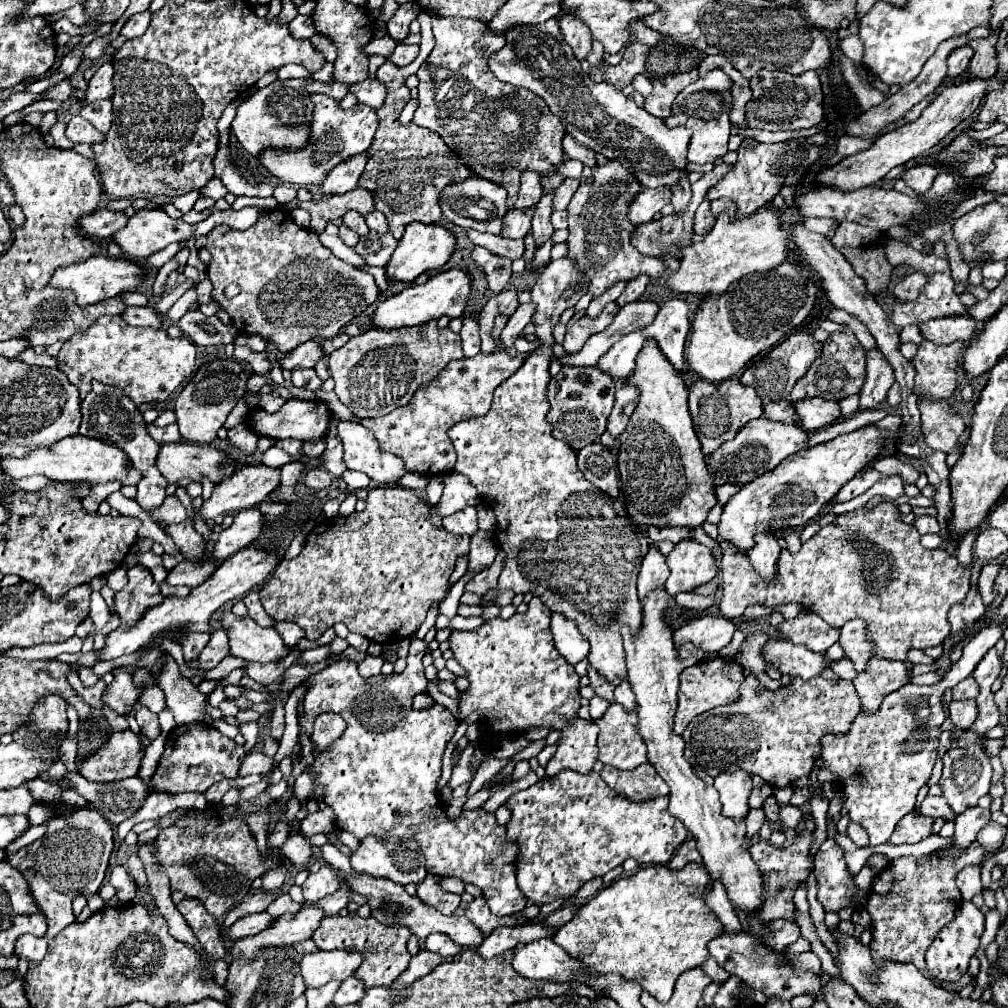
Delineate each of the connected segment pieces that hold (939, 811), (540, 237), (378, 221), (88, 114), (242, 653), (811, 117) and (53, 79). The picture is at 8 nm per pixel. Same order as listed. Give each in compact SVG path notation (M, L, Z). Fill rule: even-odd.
M926 797L922 801L922 807L920 807L922 815L926 817L932 817L932 819L944 819L944 821L954 821L956 819L956 813L950 809L950 805L946 803L944 797Z
M554 189L548 191L536 205L534 217L532 217L532 233L536 239L536 245L542 245L544 241L548 241L554 233L554 227L550 223L550 215L552 215L552 199L554 199Z
M374 211L374 213L366 215L366 223L368 223L368 227L370 227L372 231L376 231L376 233L382 233L382 235L386 235L386 233L388 233L386 217L384 217L382 213L378 213L378 211Z
M108 99L106 101L94 101L86 107L82 107L80 115L86 121L90 121L98 131L108 133L110 125L112 125L112 103Z
M228 611L224 613L222 627L228 629L230 653L248 663L278 663L290 653L290 647L282 641L276 629L264 629L256 625L250 617L242 619Z
M762 69L756 77L750 79L752 101L746 105L746 121L752 123L752 129L764 131L788 131L814 127L824 117L822 107L822 87L816 71L806 71L804 75L790 75L786 71L766 71Z
M56 72L51 77L46 77L35 81L32 84L29 84L26 87L26 92L33 93L33 94L40 94L49 87L55 85L56 83L66 79L67 75L63 72Z

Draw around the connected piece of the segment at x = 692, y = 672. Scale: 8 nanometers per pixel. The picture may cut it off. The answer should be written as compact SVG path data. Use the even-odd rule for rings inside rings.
M712 659L712 661L700 661L688 669L684 669L686 673L682 673L682 685L678 691L678 706L676 711L676 727L674 731L680 735L686 725L700 713L732 703L738 699L738 687L744 681L742 675L742 667L734 661L734 659Z

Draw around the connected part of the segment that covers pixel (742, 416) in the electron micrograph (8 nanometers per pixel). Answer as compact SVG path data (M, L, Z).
M698 379L696 383L690 385L688 405L690 405L694 431L702 443L704 455L714 453L714 449L718 449L718 445L734 439L738 429L742 429L748 421L762 417L762 413L764 413L762 401L758 399L754 387L742 385L738 379L726 379L720 383L710 383L710 381Z

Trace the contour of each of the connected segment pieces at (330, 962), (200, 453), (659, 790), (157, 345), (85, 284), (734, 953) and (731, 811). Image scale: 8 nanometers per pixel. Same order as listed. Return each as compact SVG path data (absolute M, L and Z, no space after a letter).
M318 951L304 955L302 977L308 987L322 987L332 979L344 981L354 975L362 963L362 953L358 951Z
M168 443L162 445L156 465L168 483L176 483L182 477L202 483L206 477L218 485L218 481L224 481L224 477L230 477L236 471L234 465L222 465L222 461L226 461L226 451L212 445Z
M648 761L632 771L620 771L612 765L604 765L600 771L602 779L620 795L630 801L646 801L660 795L668 795L668 785L658 777L654 765Z
M102 315L90 329L76 333L62 345L58 369L80 389L80 399L90 393L92 381L100 381L126 391L136 405L142 405L168 399L168 395L194 371L194 361L196 345L188 337L172 339L166 329L132 327L126 325L122 317Z
M94 255L94 257L90 257L82 263L74 263L74 265L68 265L64 269L58 269L52 275L50 285L58 287L58 289L74 291L76 293L76 303L80 307L84 307L84 305L94 305L94 303L100 303L104 299L116 297L116 295L126 293L126 291L136 291L138 285L142 283L144 275L146 275L146 269L140 267L134 261L114 259L114 257L108 257L108 255Z
M724 931L720 937L710 941L710 955L718 961L718 965L722 965L728 973L740 977L748 987L762 991L766 995L766 999L792 999L794 995L800 995L800 993L816 993L818 995L822 991L820 975L810 977L810 973L808 973L808 975L798 977L792 973L792 965L780 967L776 961L776 955L770 953L766 947L756 945L754 937L750 937L748 933L730 935Z
M734 771L734 773L720 773L714 779L714 787L720 793L722 803L722 815L730 817L734 821L740 821L748 813L748 797L752 791L752 777L746 771Z

